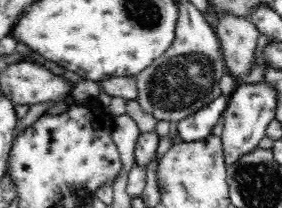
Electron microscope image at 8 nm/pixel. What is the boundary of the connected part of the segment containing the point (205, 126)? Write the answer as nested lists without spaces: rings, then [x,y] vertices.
[[[221,96],[194,113],[178,122],[176,133],[181,142],[201,141],[213,133],[214,126],[224,114],[228,105],[228,97]]]

